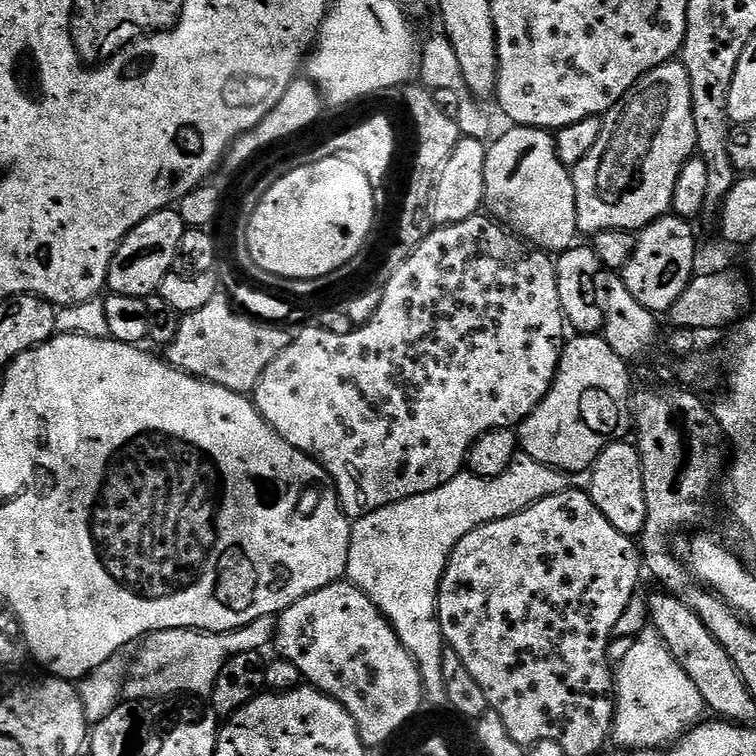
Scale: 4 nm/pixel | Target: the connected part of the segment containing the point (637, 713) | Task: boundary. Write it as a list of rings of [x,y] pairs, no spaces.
[[[647,626],[631,641],[615,669],[616,720],[612,736],[624,748],[663,750],[681,740],[706,716],[706,705],[698,686],[672,657],[656,628]]]

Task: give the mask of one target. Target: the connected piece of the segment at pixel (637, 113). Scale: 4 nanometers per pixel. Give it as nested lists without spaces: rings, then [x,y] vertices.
[[[669,62],[650,70],[609,112],[604,113],[602,119],[604,121],[602,134],[598,134],[598,142],[594,146],[594,150],[590,150],[590,154],[586,154],[586,158],[582,158],[582,162],[578,162],[578,166],[571,169],[572,185],[576,195],[576,226],[583,235],[585,232],[588,238],[594,238],[600,232],[605,232],[606,230],[636,232],[641,228],[645,228],[647,224],[654,223],[661,216],[669,215],[672,199],[674,198],[674,185],[678,183],[678,174],[682,174],[682,166],[686,166],[686,162],[691,160],[696,152],[696,131],[694,130],[690,78],[686,74],[683,63]]]

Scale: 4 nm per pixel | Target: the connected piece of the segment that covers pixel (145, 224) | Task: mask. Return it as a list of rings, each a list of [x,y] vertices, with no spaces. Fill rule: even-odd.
[[[176,210],[155,212],[150,218],[134,226],[134,230],[126,234],[126,238],[120,243],[110,262],[107,291],[118,296],[145,298],[159,293],[162,278],[166,278],[166,274],[173,271],[177,263],[185,227],[179,211]]]

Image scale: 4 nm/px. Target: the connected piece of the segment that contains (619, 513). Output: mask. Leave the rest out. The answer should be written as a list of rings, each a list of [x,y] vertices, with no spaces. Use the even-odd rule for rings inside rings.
[[[613,442],[600,451],[600,456],[591,469],[594,482],[586,489],[594,506],[602,510],[606,522],[622,534],[636,538],[646,526],[646,490],[642,482],[640,452],[632,442]]]

